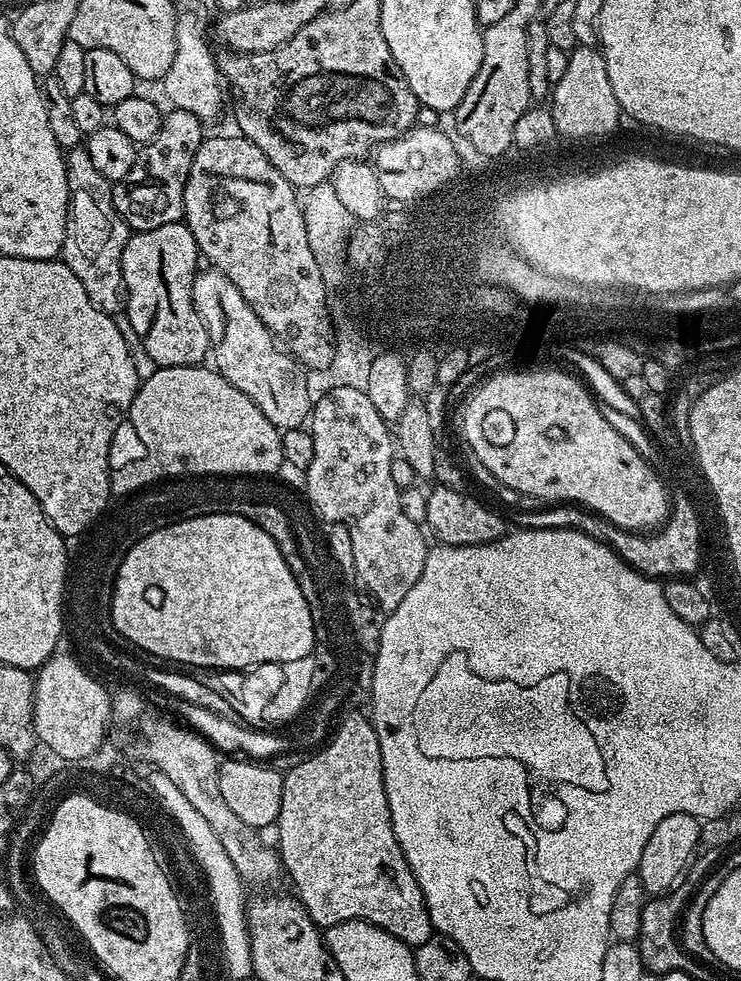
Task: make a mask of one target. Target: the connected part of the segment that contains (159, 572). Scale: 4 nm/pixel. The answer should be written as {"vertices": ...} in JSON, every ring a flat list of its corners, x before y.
{"vertices":[[210,513,209,516,199,516,198,518,190,518,189,520,183,520,177,524,171,524,166,526,162,530,154,530,154,534,150,534,146,538,142,538,136,543,135,546,125,554,124,560,120,563,120,568,116,572,116,578,112,584,112,598,111,598,111,619,112,624,117,631,121,633,133,645,136,650,141,652,149,652,152,656,161,656,164,660,173,660,173,665,184,666,180,664,188,664,192,668,211,668,213,670,251,670,257,666,265,665,281,665,286,662,298,662,302,658,306,658,312,649,316,645,316,636,314,622,311,618,310,606,307,605,306,598,303,597,303,592,300,589,298,582,295,580,294,574,291,573,290,567,287,566,283,560,282,554,279,552,279,548,276,545,274,538,270,534,258,528,254,521,248,521,246,517,236,516,234,513]]}

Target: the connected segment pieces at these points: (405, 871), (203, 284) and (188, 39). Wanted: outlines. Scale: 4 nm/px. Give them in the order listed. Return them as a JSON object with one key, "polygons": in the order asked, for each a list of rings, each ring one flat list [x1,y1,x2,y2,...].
{"polygons":[[[348,712,339,721,339,724,340,729,337,730,336,728,331,733,330,739,323,747,306,755,308,757,305,760,298,761,289,772,285,771,283,773,282,806,280,807,280,813,274,825,274,831,280,835,278,851,283,871,286,873,286,876,292,879,292,884,296,887,294,889,295,895,298,897,300,903,304,905,304,909,310,914,310,918,316,923,317,928,323,930,334,926,338,922,365,920,374,926,378,926,382,930,386,930,390,934,394,934,394,938,398,938,406,945,419,946,419,944,426,942,434,934,434,929,430,922,426,898,422,894,422,886,418,886,418,878,414,878,414,874,402,854,402,846,398,846,398,838,394,838,392,819,390,818,390,806,388,805,386,790,384,789,383,756,382,750,378,746,378,734,375,733,372,722,366,722,360,712]],[[206,268,196,275,191,300,206,326,217,372,253,400,279,430,301,427,309,419,312,405,305,371,291,355,277,350,272,333,254,314,238,288,216,269]],[[181,11,176,18,174,62,162,81,169,105,185,108,202,122,214,119,223,110,224,100,226,104,226,92,222,87,222,77,220,68,216,65,216,56,211,46,204,41,207,36,210,36,210,24,207,24,196,12]]]}

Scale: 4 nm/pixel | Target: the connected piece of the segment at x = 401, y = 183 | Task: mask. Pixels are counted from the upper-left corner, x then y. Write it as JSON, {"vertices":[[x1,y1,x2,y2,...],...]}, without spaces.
{"vertices":[[417,125,404,136,375,149,374,167,380,189,389,201,396,204,414,204,431,197,457,179,456,174,460,168,458,150,453,140,441,130]]}

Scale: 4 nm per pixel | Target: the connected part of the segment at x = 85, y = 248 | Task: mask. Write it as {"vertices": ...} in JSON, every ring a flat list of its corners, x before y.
{"vertices":[[87,147,73,148,66,156,68,179,68,221,64,235,62,259,64,265,82,282,82,290,94,307,116,314,125,307,126,293,122,278,122,250,126,246,130,229,112,201,113,185,90,162]]}

